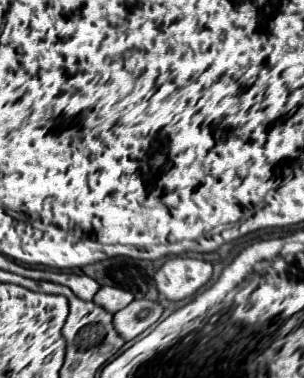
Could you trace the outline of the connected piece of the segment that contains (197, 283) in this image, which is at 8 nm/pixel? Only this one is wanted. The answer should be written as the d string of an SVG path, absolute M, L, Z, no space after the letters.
M168 258L154 274L156 290L168 300L194 296L212 278L212 264L196 258Z

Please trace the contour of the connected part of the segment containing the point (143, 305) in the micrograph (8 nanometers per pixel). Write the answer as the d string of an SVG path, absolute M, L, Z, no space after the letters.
M134 300L114 314L114 328L124 340L134 340L162 316L162 306L150 300Z

